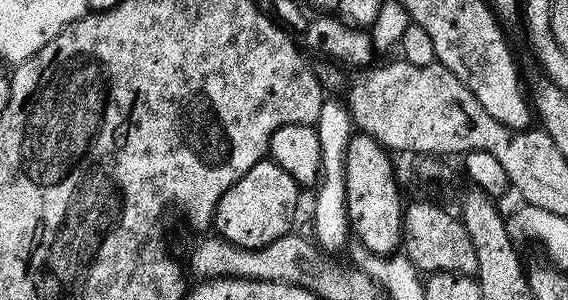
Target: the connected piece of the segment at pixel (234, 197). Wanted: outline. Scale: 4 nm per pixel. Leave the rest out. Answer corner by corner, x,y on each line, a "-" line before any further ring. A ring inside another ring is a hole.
271,160
255,162
236,182
231,183
216,200
214,230
232,246
247,250
261,250
266,244
289,233
288,217
292,214
292,201
298,187
286,180
284,169

